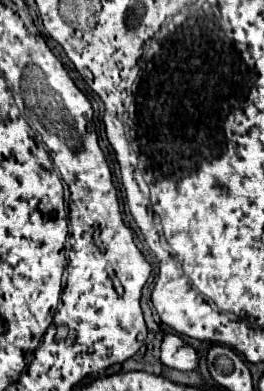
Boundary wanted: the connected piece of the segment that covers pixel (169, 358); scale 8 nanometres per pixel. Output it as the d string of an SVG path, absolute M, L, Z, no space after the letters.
M168 334L162 342L162 364L166 364L168 368L174 370L182 370L182 372L190 372L198 368L198 354L192 346L188 346L180 336L176 334Z

